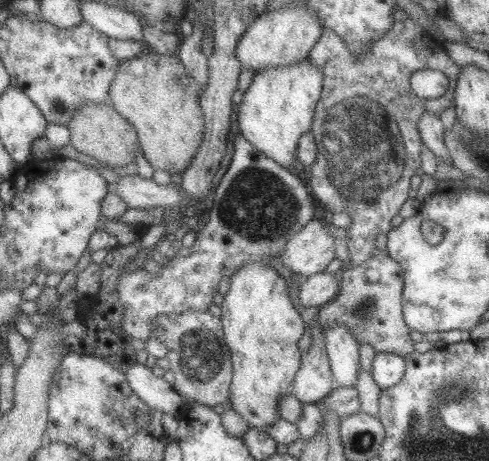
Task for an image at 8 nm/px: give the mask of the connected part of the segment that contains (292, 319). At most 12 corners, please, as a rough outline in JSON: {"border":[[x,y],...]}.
{"border":[[273,267],[219,305],[226,407],[265,432],[301,363],[305,323]]}

